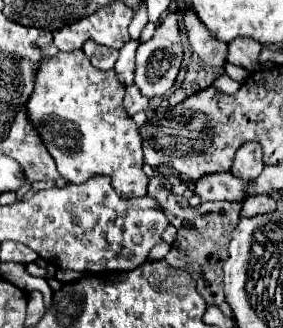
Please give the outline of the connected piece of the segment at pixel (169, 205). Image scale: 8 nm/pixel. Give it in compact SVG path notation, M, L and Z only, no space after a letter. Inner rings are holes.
M159 173L149 181L149 195L153 199L159 199L159 207L163 207L163 213L167 215L169 223L177 227L177 237L175 243L165 261L171 267L185 269L197 283L197 291L203 295L207 305L221 305L225 295L223 295L223 263L227 259L227 247L231 241L231 231L237 225L241 203L229 203L229 201L213 201L205 203L205 213L195 213L191 207L181 207L177 199L165 189L167 179Z

